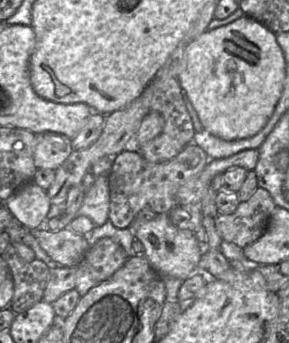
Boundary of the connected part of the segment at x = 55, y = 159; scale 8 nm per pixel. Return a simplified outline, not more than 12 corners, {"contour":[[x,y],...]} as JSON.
{"contour":[[55,132],[35,136],[37,169],[56,170],[74,151]]}

